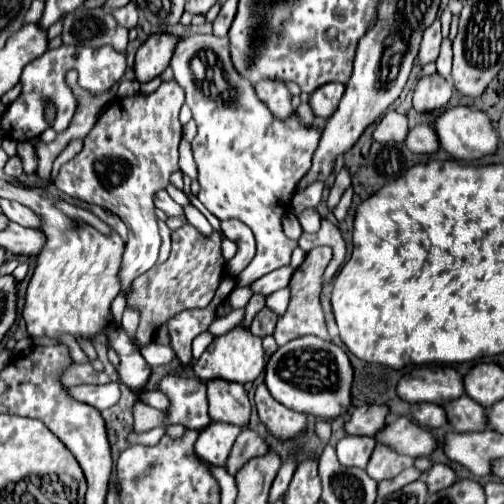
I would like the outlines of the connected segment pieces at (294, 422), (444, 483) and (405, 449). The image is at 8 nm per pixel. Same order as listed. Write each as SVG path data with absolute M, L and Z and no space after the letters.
M264 384L256 386L254 400L256 400L260 420L278 438L294 438L298 432L306 428L306 416L276 402Z
M438 464L434 466L428 474L426 474L426 486L428 486L428 492L438 492L438 490L444 490L448 486L452 486L456 482L456 474L450 466L444 466L444 464Z
M404 416L386 422L384 430L378 432L374 438L410 458L428 456L436 448L436 438Z

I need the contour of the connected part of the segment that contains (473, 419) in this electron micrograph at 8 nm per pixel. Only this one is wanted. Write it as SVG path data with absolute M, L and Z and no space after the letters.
M466 394L444 404L444 410L448 416L448 424L456 432L478 432L486 428L486 410Z

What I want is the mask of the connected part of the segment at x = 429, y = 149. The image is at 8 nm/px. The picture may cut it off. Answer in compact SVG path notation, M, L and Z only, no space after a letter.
M418 124L414 126L408 136L406 136L406 146L416 152L416 154L434 154L438 148L440 148L440 142L438 142L438 136L434 132L432 126L428 124Z

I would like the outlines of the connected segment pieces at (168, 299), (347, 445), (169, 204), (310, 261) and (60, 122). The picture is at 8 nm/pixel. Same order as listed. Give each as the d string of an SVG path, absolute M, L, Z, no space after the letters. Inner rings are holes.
M184 224L172 232L172 250L169 258L163 264L155 264L154 268L150 268L132 282L132 288L128 290L128 306L140 312L140 324L136 330L140 346L154 342L156 328L166 324L176 312L206 308L212 302L226 263L220 244L222 232L214 230L210 236L202 236L192 224ZM180 244L186 244L186 248L181 248Z
M344 436L336 446L338 460L342 466L366 468L374 446L376 440L372 436Z
M166 190L158 192L158 194L156 194L156 198L154 198L154 202L156 202L156 208L164 210L168 216L180 216L180 214L184 212L184 210L182 210L182 206L178 206L178 204L168 196L168 192L166 192Z
M318 246L318 248L314 248L306 254L304 264L294 272L294 276L290 280L292 298L290 298L288 310L284 312L284 316L278 318L278 324L276 324L276 330L274 330L274 338L276 338L278 346L284 346L292 338L300 338L300 336L308 336L308 334L318 336L322 340L330 340L326 324L324 324L324 312L322 312L322 306L320 306L322 274L324 274L330 260L332 260L332 248L330 246Z
M62 44L56 50L46 50L40 58L32 60L22 72L22 92L20 96L6 108L2 116L2 128L4 136L12 138L16 142L30 142L38 138L46 128L54 128L56 132L62 132L70 126L72 116L78 108L78 100L72 94L70 86L66 84L66 72L76 70L78 72L78 86L92 92L102 94L108 88L112 88L114 82L118 82L126 72L126 52L116 52L112 46L100 46L100 48L84 48L84 46L66 46ZM46 102L50 102L56 108L54 120L46 120Z

